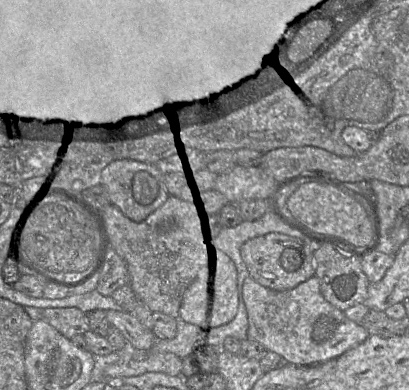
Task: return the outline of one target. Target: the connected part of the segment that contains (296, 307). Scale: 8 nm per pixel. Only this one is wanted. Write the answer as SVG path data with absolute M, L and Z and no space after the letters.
M250 274L243 284L244 301L248 314L248 339L260 343L266 350L278 353L289 364L311 366L336 358L364 342L369 333L362 324L351 321L344 312L330 304L322 295L316 275L289 290L276 290L259 284Z

